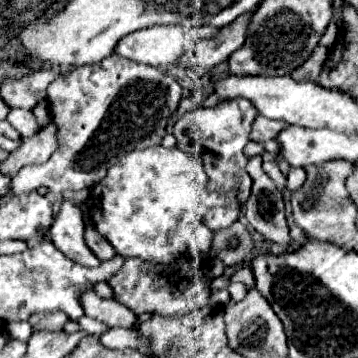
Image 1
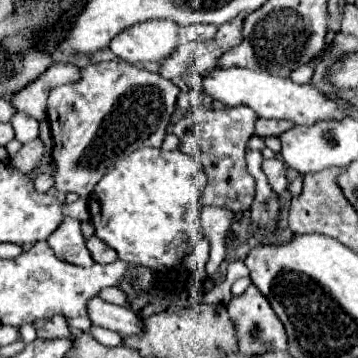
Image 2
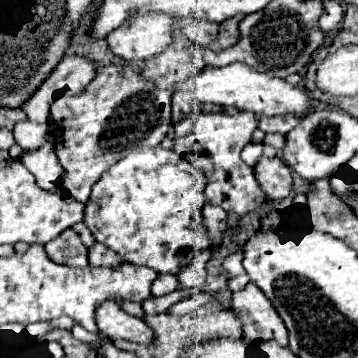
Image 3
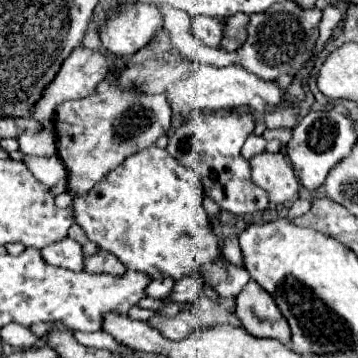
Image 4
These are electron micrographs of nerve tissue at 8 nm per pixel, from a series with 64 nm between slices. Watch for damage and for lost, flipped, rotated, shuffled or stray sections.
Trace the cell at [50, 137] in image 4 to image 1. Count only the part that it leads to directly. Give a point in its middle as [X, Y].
[23, 120]

